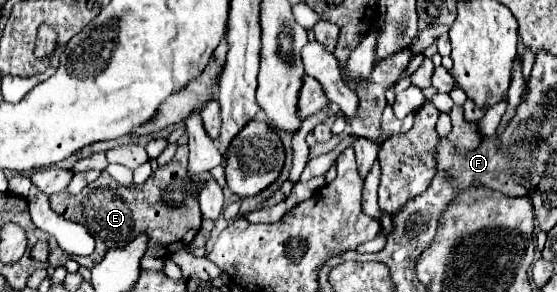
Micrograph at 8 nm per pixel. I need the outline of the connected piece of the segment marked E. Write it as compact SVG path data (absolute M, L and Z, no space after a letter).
M188 145L179 146L171 164L157 168L157 172L151 174L149 180L139 188L135 188L135 186L125 188L119 182L115 182L109 176L109 172L101 172L101 176L95 182L91 182L79 196L71 196L67 192L51 196L51 208L55 212L59 212L63 218L85 226L97 242L95 252L91 256L79 258L81 266L91 270L97 262L103 260L103 256L105 256L105 252L109 252L109 248L123 248L129 240L135 240L139 234L145 234L149 238L145 252L149 256L157 256L157 258L165 258L181 248L187 248L193 242L195 234L201 228L201 210L199 210L197 202L187 204L185 208L181 208L177 212L167 212L167 208L161 204L163 188L171 182L171 178L185 174L187 154L189 154Z

